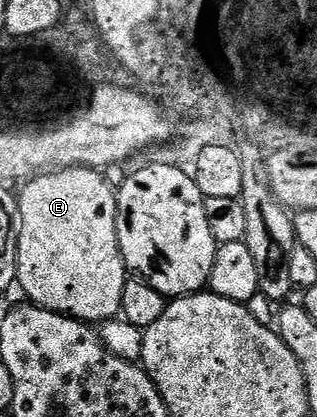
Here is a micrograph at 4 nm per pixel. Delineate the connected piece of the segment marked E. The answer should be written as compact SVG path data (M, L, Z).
M67 165L61 169L51 170L51 175L35 174L33 176L35 179L32 180L33 178L31 178L25 184L27 187L23 189L22 195L17 196L20 230L18 233L18 277L16 283L19 288L22 286L23 293L30 298L27 300L35 307L43 307L45 311L58 311L62 315L68 315L70 318L87 325L101 325L107 319L117 319L121 316L124 285L128 278L128 268L125 261L122 260L122 250L118 244L118 197L115 188L108 185L105 174L101 170L93 171L90 168L93 166L90 165L74 166Z

